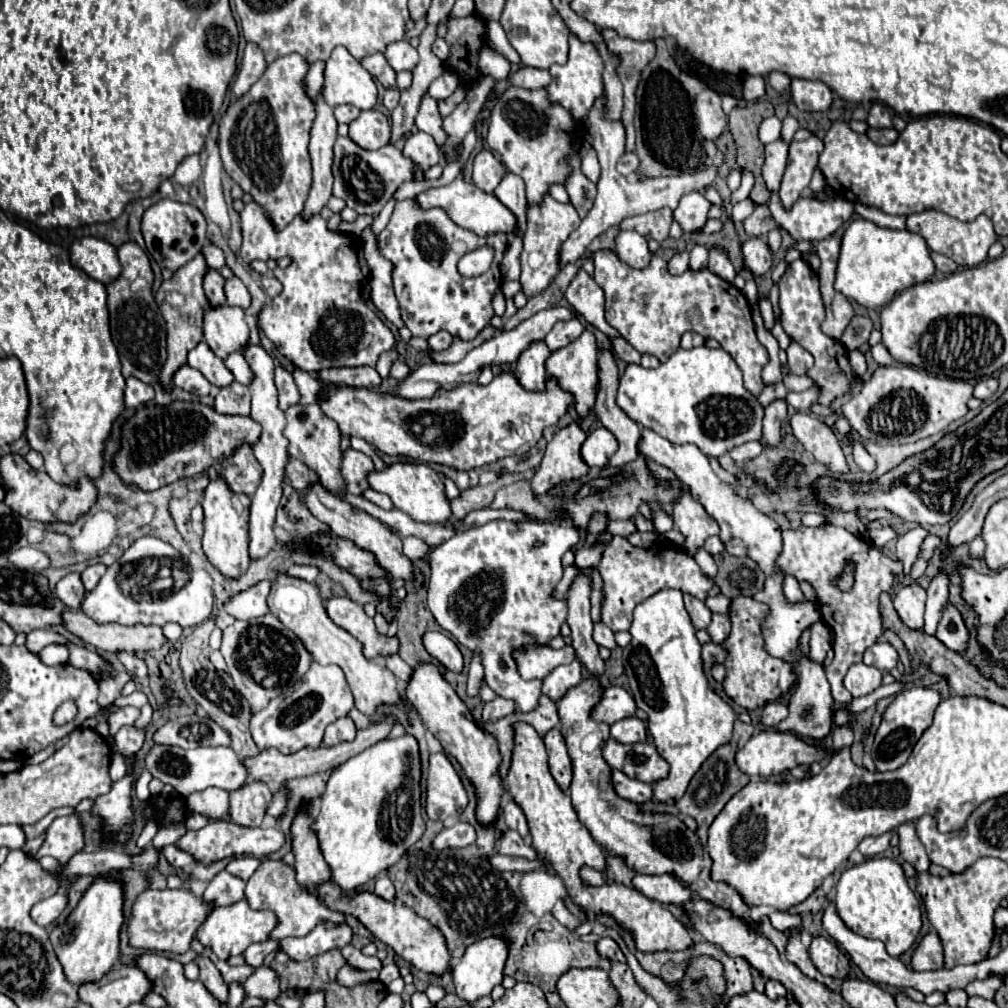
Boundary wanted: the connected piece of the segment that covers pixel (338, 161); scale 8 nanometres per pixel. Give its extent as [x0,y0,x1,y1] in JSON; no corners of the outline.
[333,137,419,217]

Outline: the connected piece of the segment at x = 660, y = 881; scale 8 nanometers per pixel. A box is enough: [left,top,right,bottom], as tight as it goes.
[633,873,695,905]

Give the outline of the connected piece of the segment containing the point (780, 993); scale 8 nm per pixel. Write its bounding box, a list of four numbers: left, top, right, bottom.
[765,979,789,997]

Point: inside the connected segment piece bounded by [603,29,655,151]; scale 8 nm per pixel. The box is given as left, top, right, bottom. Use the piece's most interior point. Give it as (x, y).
(634, 55)

